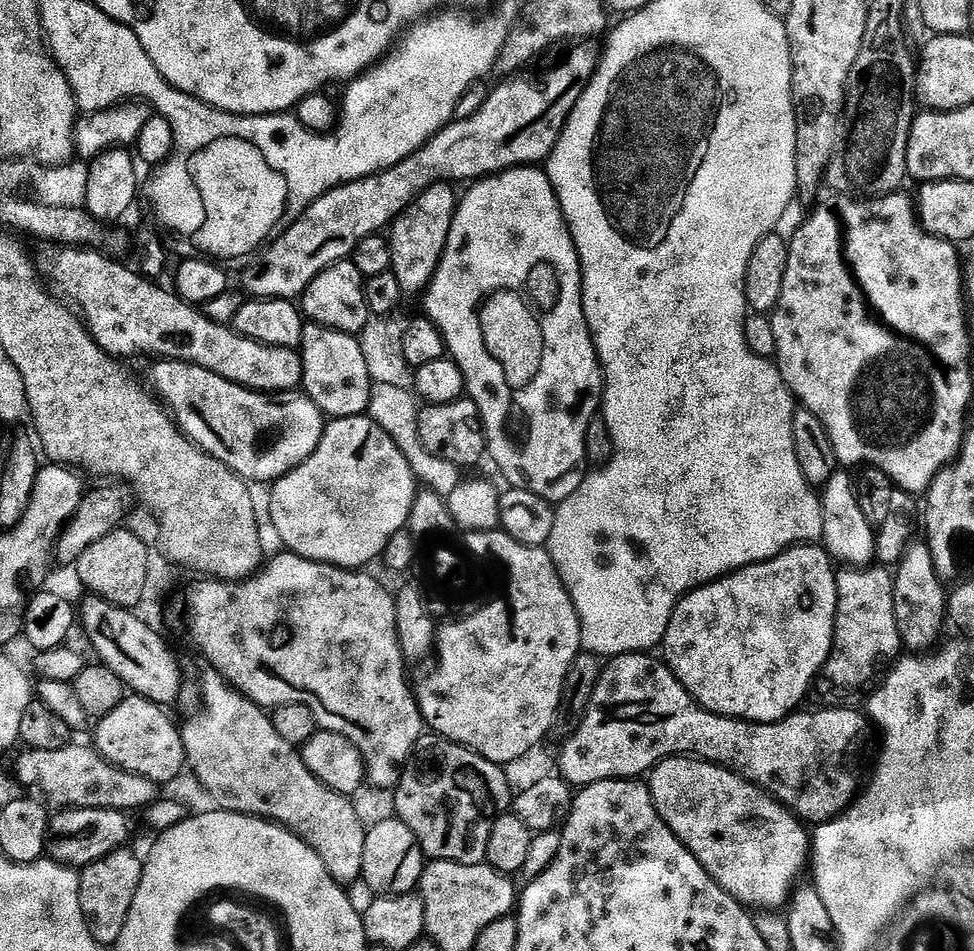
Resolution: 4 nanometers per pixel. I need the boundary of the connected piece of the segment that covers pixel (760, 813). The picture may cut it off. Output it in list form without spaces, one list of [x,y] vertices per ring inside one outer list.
[[[671,758],[664,759],[655,768],[651,769],[650,775],[647,777],[646,783],[650,791],[652,791],[652,801],[658,810],[658,814],[666,822],[666,826],[670,826],[670,830],[680,841],[686,846],[686,850],[690,850],[690,854],[694,854],[694,858],[698,858],[698,862],[702,862],[702,866],[710,874],[710,878],[726,891],[745,908],[755,910],[755,908],[772,908],[774,906],[780,908],[789,903],[794,889],[797,887],[796,879],[800,876],[800,871],[807,869],[810,864],[810,834],[804,828],[805,825],[789,809],[785,808],[779,800],[773,796],[769,796],[763,788],[757,786],[753,781],[744,779],[743,776],[735,773],[730,768],[725,768],[719,764],[713,764],[707,760],[695,758]]]

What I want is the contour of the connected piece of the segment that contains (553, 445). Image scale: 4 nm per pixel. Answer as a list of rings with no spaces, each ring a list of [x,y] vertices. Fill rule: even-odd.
[[[517,166],[497,172],[496,175],[485,176],[477,179],[471,185],[472,188],[465,196],[459,197],[456,212],[450,221],[450,234],[444,247],[444,253],[436,273],[432,275],[432,283],[423,293],[424,308],[427,319],[436,325],[436,329],[442,334],[447,355],[460,367],[464,375],[464,387],[467,395],[478,406],[480,420],[484,423],[484,439],[486,452],[496,463],[496,468],[509,481],[513,488],[521,488],[527,492],[533,492],[539,496],[550,486],[556,476],[568,472],[572,464],[576,464],[580,456],[580,436],[590,436],[590,426],[584,416],[576,416],[576,411],[583,404],[597,403],[602,392],[602,373],[600,360],[596,356],[596,347],[592,342],[592,335],[588,329],[588,323],[584,317],[584,307],[580,297],[580,259],[576,253],[576,247],[572,241],[572,234],[568,225],[564,223],[564,215],[560,209],[560,203],[556,197],[556,191],[552,189],[552,183],[548,181],[548,173],[543,167]]]

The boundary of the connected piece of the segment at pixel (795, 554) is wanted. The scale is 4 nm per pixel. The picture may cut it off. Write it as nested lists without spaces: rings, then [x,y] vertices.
[[[809,542],[799,546],[793,546],[779,556],[773,556],[771,560],[763,560],[761,564],[751,564],[745,568],[739,568],[736,572],[729,572],[727,576],[712,581],[710,584],[702,584],[692,589],[686,596],[680,598],[679,604],[672,611],[672,617],[668,623],[668,629],[662,641],[664,648],[663,663],[668,665],[678,682],[696,700],[701,708],[716,713],[717,716],[727,716],[734,720],[747,720],[757,726],[762,724],[778,724],[781,720],[791,717],[797,711],[796,708],[804,700],[808,687],[816,675],[825,671],[828,656],[832,652],[832,639],[836,629],[836,603],[838,602],[838,590],[836,589],[837,569],[831,556],[823,547]]]

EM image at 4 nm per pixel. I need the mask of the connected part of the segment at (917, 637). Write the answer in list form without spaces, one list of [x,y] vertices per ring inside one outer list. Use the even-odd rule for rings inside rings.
[[[927,543],[907,545],[894,572],[894,587],[896,597],[896,621],[898,622],[898,634],[901,645],[912,654],[924,654],[927,648],[936,644],[940,636],[940,627],[946,624],[946,590],[942,578],[936,572],[932,561],[932,552],[929,551]]]

